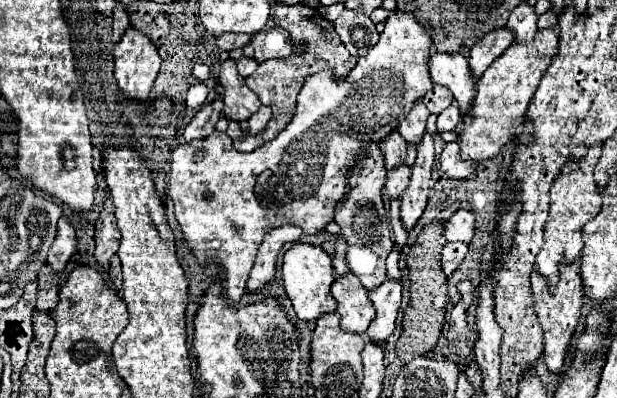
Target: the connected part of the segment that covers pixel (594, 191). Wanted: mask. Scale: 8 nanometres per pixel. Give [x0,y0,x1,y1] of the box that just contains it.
[537,142,601,290]

